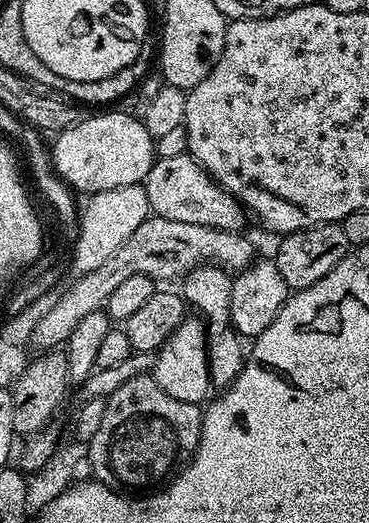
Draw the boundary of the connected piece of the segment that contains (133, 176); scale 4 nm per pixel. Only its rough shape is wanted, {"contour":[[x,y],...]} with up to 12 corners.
{"contour":[[123,109],[54,135],[51,163],[80,195],[137,186],[156,139]]}

